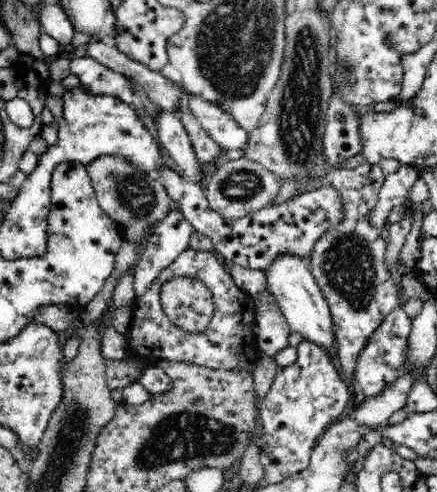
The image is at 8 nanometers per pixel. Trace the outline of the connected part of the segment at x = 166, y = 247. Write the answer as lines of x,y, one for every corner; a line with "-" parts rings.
175,205
154,229
135,266
133,287
136,297
145,292
161,269
189,248
188,241
193,232
193,226

